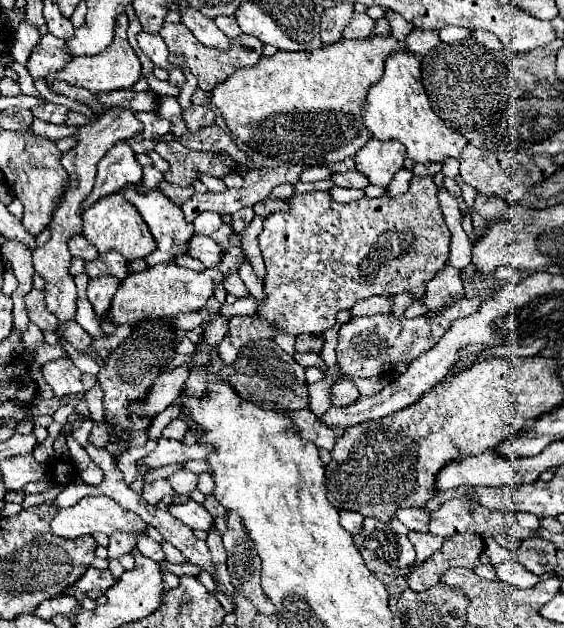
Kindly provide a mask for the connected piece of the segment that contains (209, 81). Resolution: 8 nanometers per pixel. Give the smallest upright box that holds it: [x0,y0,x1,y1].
[159,22,262,92]

